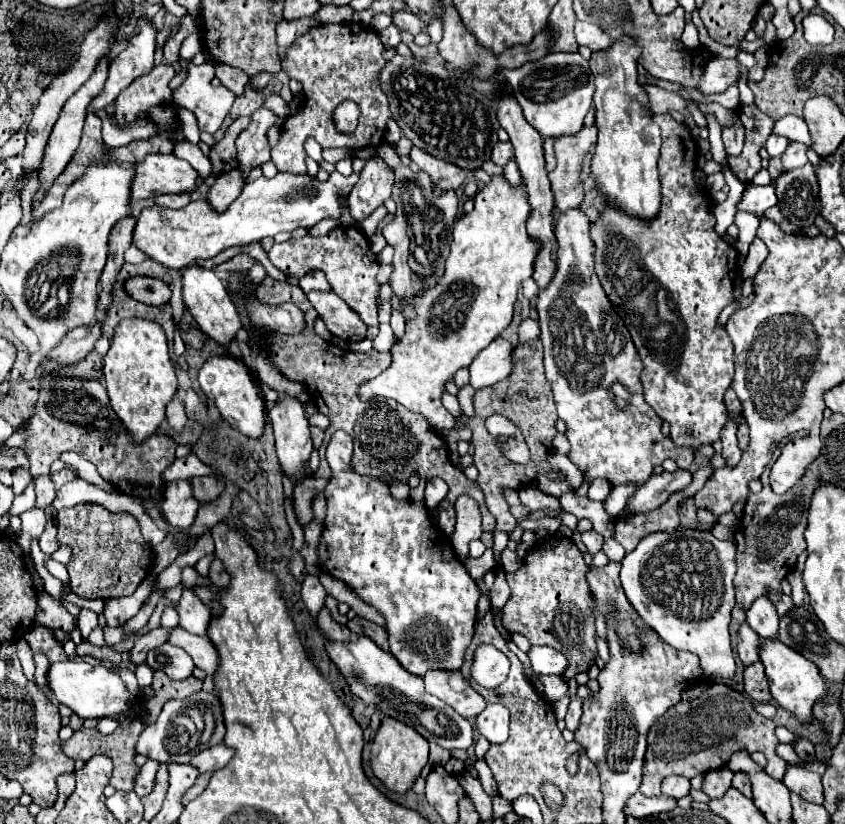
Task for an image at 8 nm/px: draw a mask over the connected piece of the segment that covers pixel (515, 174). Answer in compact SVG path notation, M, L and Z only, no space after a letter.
M514 158L504 166L504 176L512 186L518 186L522 183L522 177Z

